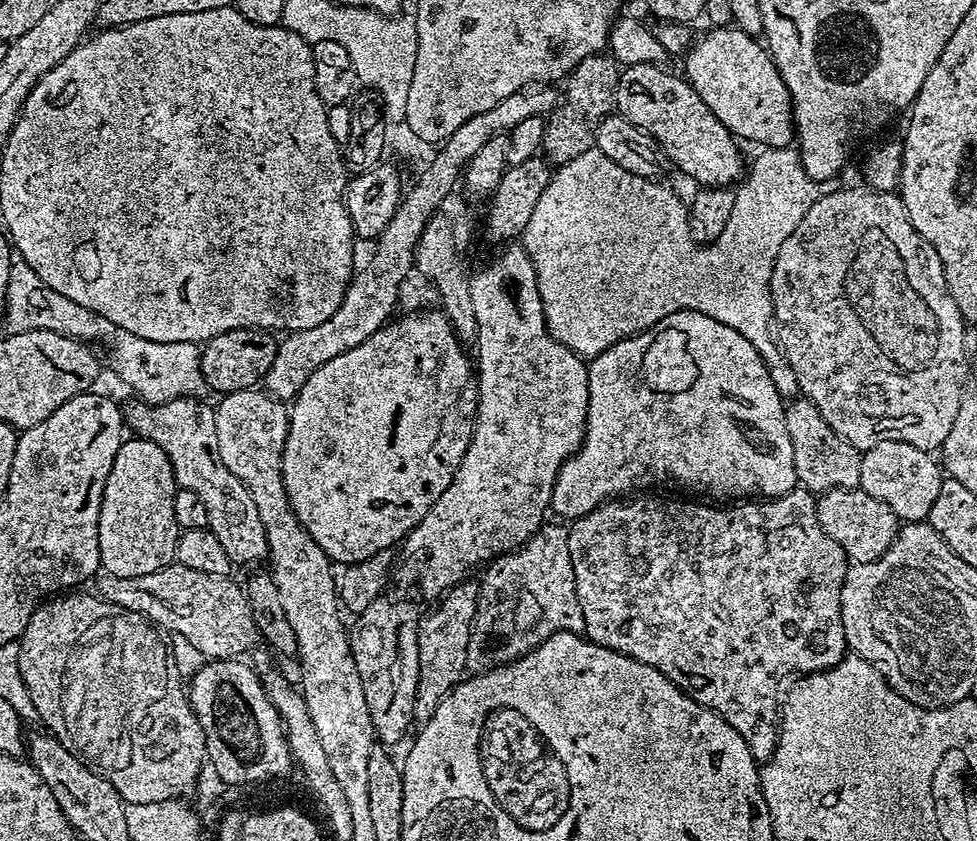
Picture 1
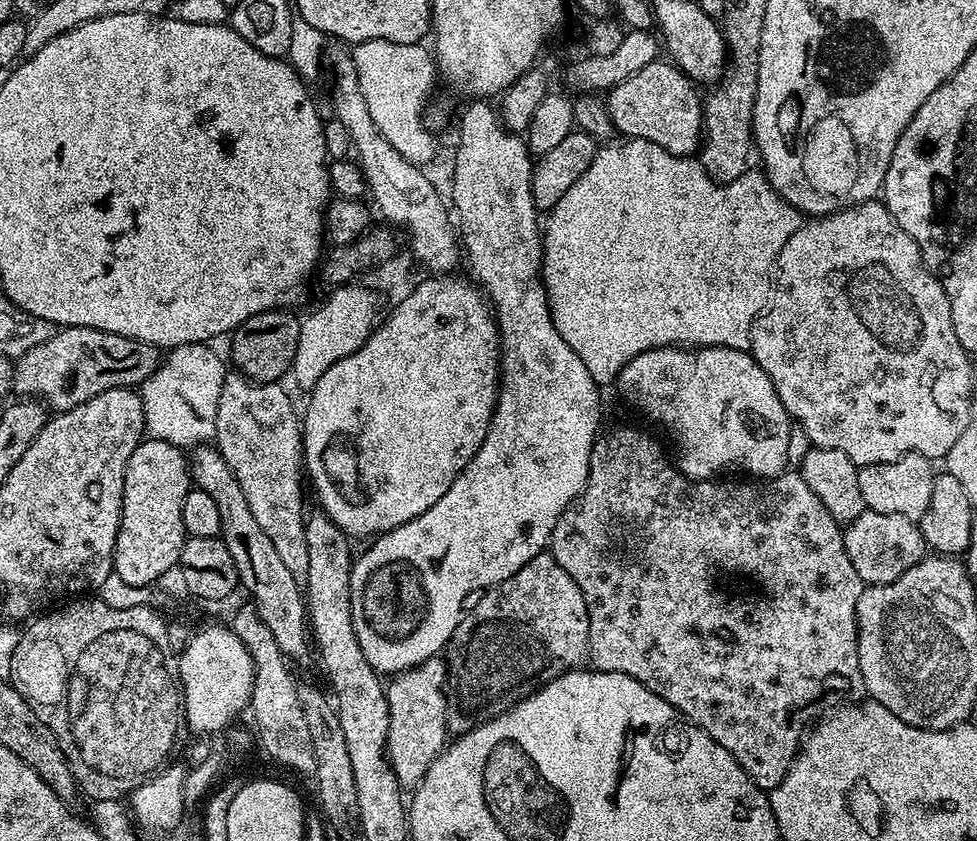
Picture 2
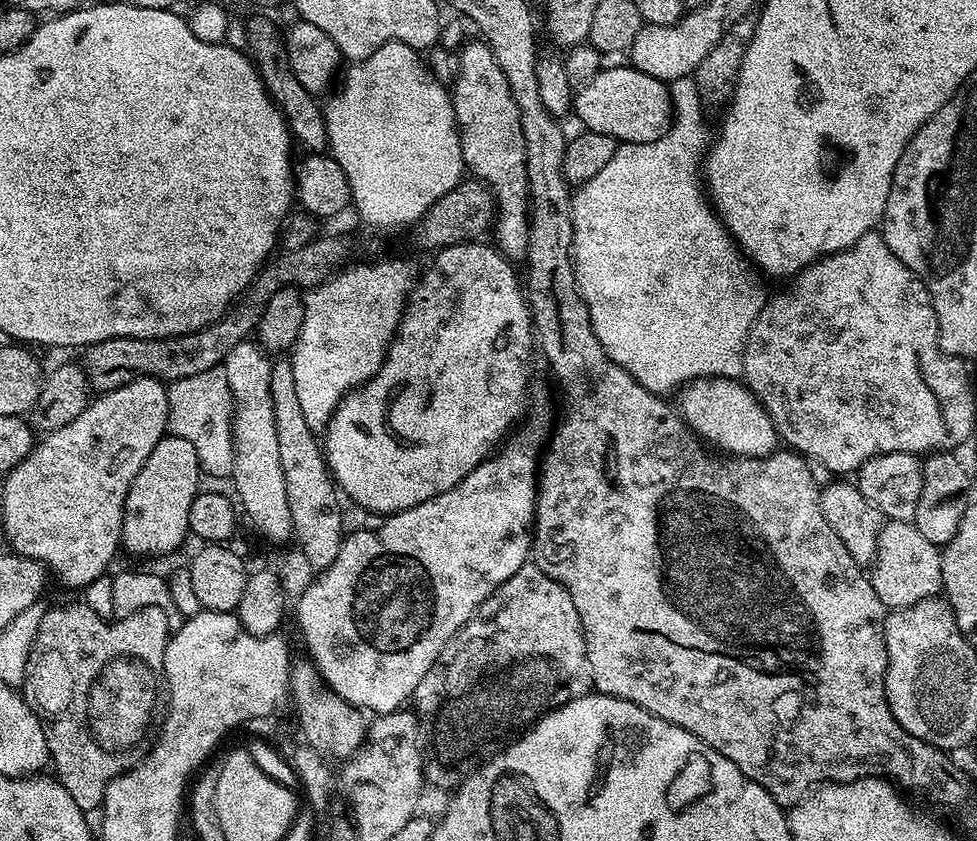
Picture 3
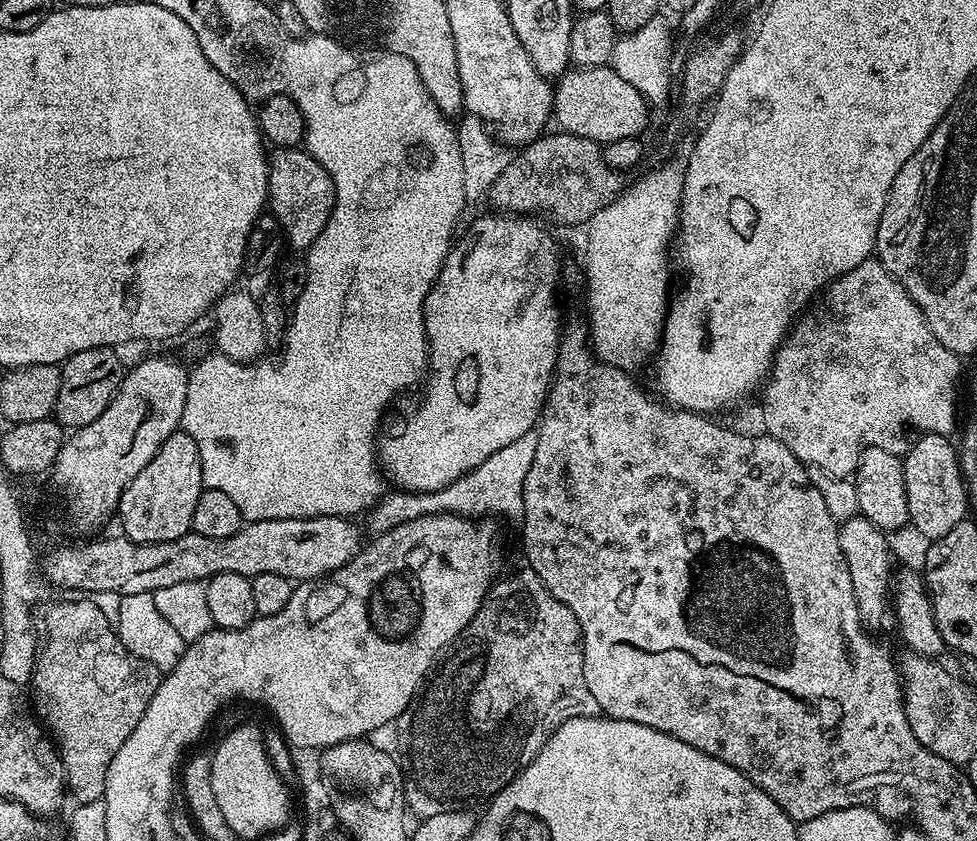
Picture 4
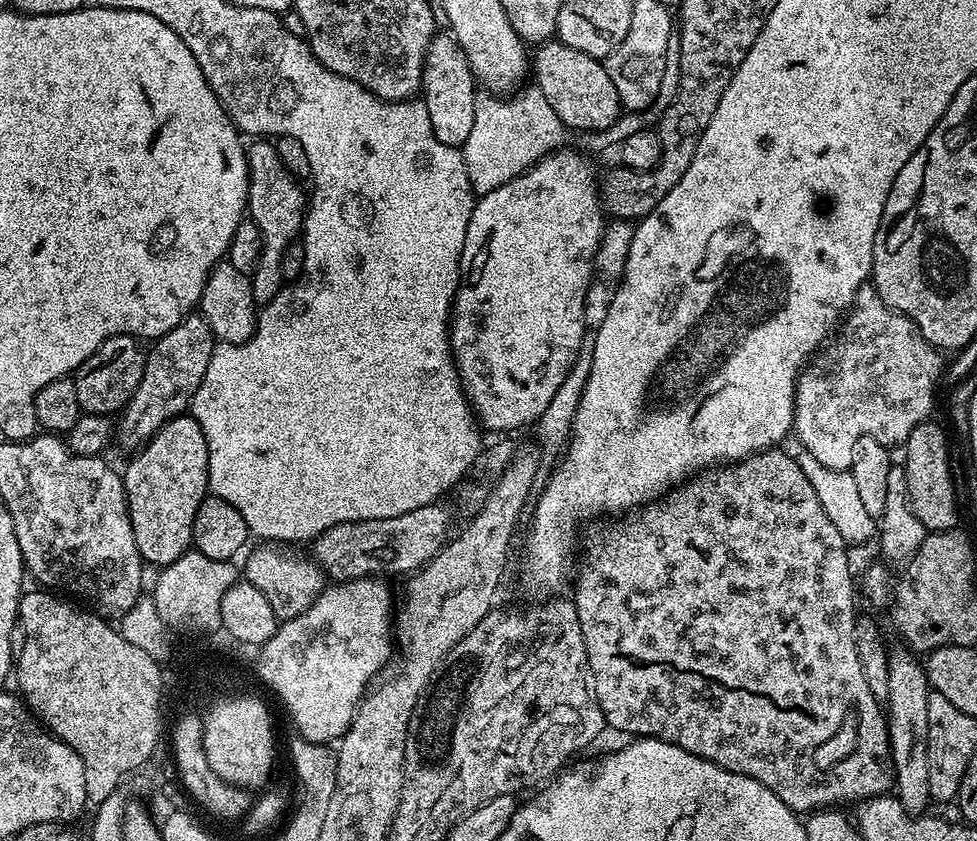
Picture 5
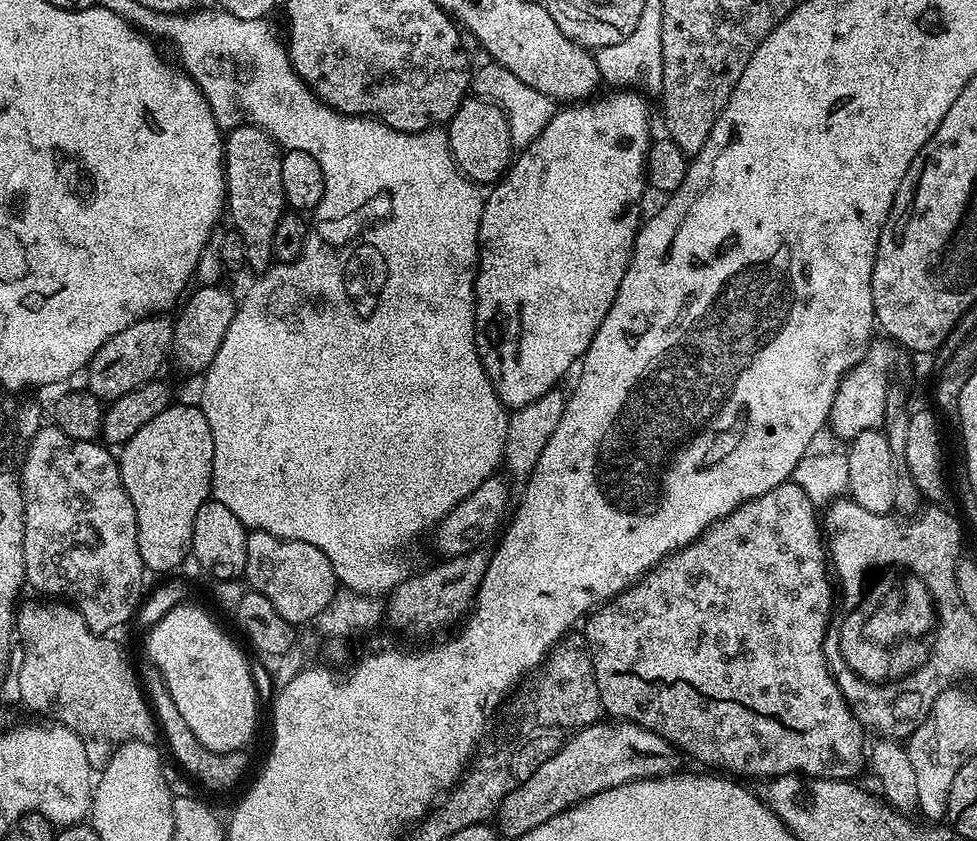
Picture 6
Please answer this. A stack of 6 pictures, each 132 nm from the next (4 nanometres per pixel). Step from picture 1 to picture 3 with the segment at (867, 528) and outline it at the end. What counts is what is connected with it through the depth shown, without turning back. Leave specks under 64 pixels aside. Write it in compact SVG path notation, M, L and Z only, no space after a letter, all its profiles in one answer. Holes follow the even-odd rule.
M888 520L878 534L876 559L870 565L870 579L874 594L883 602L885 609L909 608L923 600L941 595L942 582L941 549L930 538L925 538L915 523L907 520Z

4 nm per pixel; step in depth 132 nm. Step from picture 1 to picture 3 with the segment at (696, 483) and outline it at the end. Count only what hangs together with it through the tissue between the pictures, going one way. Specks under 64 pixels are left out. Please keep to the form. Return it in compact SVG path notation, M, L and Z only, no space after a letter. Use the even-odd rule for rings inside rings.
M701 376L679 389L678 411L692 431L713 449L734 456L768 456L777 451L778 437L770 414L747 384L726 376Z

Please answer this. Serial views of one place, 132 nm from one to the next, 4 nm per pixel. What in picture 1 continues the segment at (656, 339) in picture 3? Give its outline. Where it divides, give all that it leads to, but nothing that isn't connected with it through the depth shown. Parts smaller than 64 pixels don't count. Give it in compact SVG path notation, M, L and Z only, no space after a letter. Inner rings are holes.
M795 147L764 148L761 153L761 156L753 164L751 161L750 171L747 173L743 183L739 185L736 207L732 209L732 217L728 219L728 225L725 226L724 233L715 237L711 242L704 242L708 244L699 244L692 237L694 224L690 219L689 205L685 201L684 204L680 201L680 196L674 189L667 188L664 184L659 184L659 179L648 179L631 173L623 169L622 166L618 166L618 163L611 161L606 154L597 150L586 152L581 157L574 158L569 164L561 165L558 173L548 184L546 194L542 194L542 198L538 200L538 206L534 208L534 214L530 217L530 222L522 234L522 246L532 255L536 277L540 285L542 285L544 313L548 318L548 329L552 335L580 356L591 358L602 354L602 350L614 346L620 340L625 340L627 336L645 332L658 322L662 322L662 318L666 318L670 314L681 310L694 310L695 312L706 314L726 326L730 326L730 330L738 330L738 334L742 334L750 341L766 362L766 366L772 375L772 381L776 383L776 389L780 391L781 396L785 398L795 397L800 390L798 378L794 378L794 370L790 370L790 362L786 362L784 352L780 348L779 339L774 331L776 311L772 305L772 271L782 242L786 242L786 238L790 238L790 234L794 234L794 230L800 225L802 218L806 218L806 210L810 210L810 206L814 206L816 199L822 195L822 188L817 181L811 180L808 176L804 169L804 163L800 160L800 152Z

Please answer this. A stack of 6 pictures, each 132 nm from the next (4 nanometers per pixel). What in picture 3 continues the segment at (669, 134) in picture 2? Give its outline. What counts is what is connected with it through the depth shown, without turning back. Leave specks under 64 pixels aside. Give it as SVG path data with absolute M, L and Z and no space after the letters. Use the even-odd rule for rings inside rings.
M601 67L599 74L590 78L586 86L579 89L574 96L574 116L584 123L583 127L590 132L601 132L612 136L618 142L626 144L645 144L662 138L672 126L674 109L672 107L672 93L669 85L658 78L650 78L650 74L642 74L637 68Z

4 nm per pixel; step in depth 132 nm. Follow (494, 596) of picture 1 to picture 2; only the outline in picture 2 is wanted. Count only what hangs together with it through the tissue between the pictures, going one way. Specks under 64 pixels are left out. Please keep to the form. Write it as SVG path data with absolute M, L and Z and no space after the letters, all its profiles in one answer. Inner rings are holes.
M551 551L536 555L518 574L506 578L495 588L489 588L479 597L472 612L463 613L460 625L454 630L446 648L448 683L446 695L450 716L457 729L464 730L493 716L513 708L519 700L531 696L543 684L549 684L555 676L579 669L589 659L588 655L588 611L578 590L578 582L558 566Z

